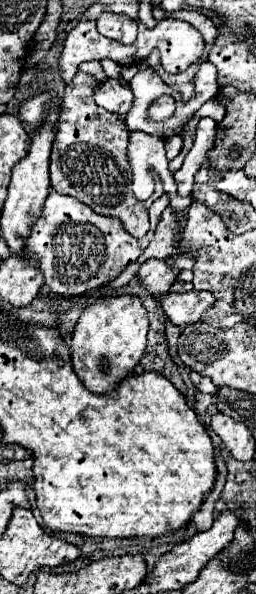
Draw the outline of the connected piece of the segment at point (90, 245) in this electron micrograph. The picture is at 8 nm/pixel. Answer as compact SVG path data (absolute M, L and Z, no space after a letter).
M49 192L43 212L31 228L27 250L39 258L45 286L59 296L83 296L115 280L147 248L153 230L145 238L133 238L117 218L99 216L71 196Z

